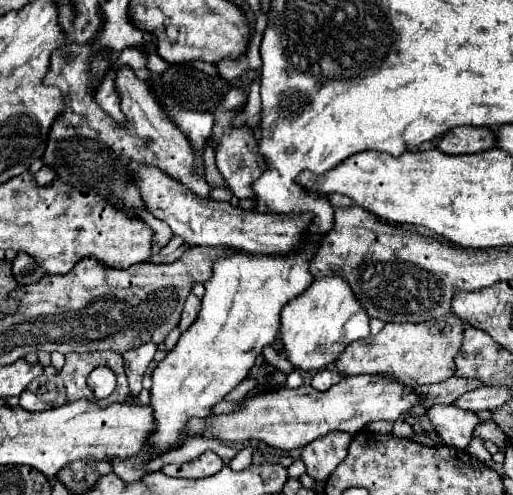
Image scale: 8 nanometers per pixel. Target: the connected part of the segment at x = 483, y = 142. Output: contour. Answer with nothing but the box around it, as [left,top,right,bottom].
[438,126,496,154]

